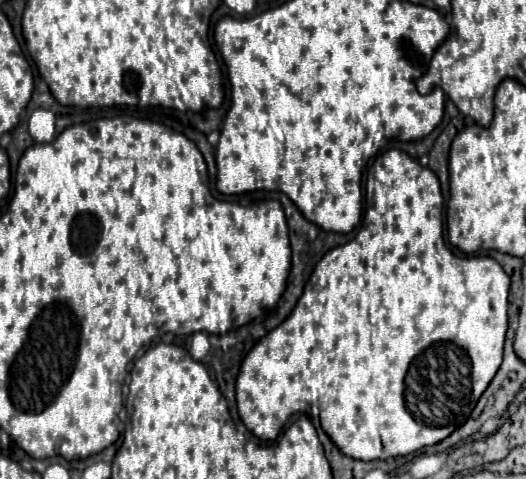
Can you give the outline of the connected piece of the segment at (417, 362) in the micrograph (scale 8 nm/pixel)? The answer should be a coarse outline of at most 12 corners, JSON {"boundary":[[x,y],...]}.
{"boundary":[[374,158],[358,236],[242,360],[238,414],[356,460],[462,426],[504,268],[436,174]]}

